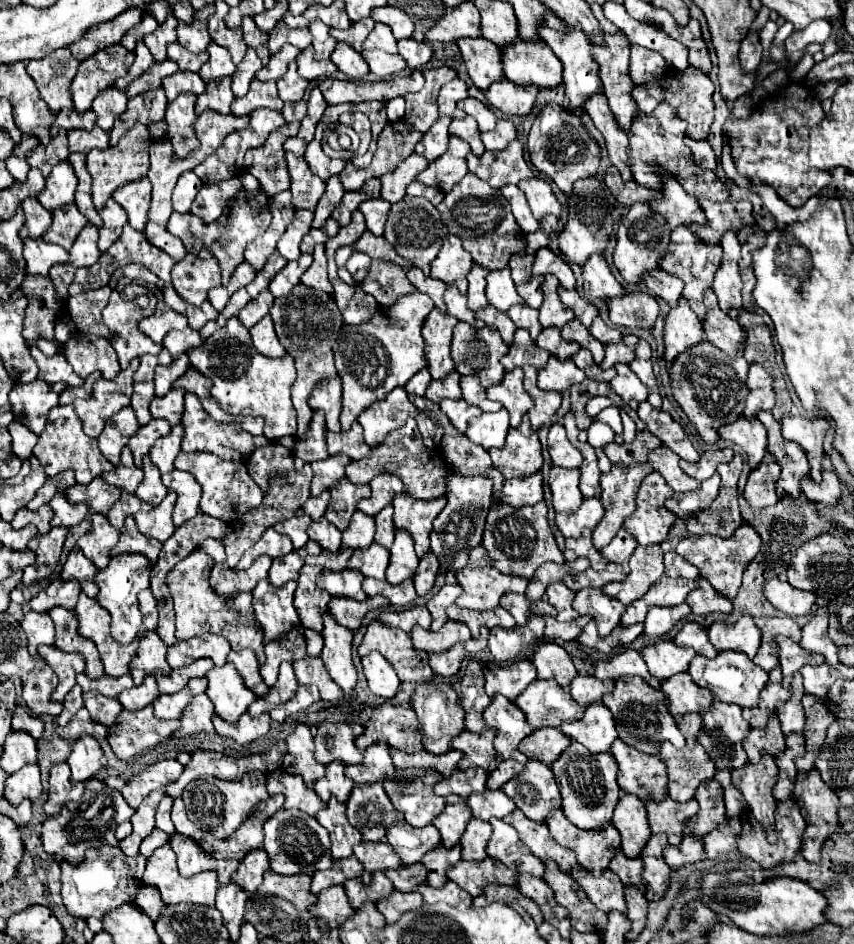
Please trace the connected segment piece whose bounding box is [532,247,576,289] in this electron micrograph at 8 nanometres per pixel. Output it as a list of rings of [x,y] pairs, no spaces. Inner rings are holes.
[[[548,247],[538,251],[536,259],[534,259],[534,267],[532,267],[534,275],[554,275],[562,287],[566,289],[576,289],[576,279],[572,269],[568,267],[568,263],[564,263],[554,251],[550,251]]]

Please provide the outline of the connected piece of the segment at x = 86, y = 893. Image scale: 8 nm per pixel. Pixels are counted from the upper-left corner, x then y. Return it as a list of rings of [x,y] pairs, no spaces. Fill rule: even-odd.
[[[100,847],[86,855],[86,863],[70,865],[62,863],[62,899],[72,917],[88,919],[104,919],[110,911],[122,907],[124,903],[132,903],[138,887],[142,885],[146,857],[138,855],[138,859],[126,859],[118,847]]]

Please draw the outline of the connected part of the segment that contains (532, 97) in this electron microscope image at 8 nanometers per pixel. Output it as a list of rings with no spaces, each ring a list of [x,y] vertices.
[[[508,79],[492,83],[486,101],[504,117],[528,117],[534,109],[538,87],[514,87]]]

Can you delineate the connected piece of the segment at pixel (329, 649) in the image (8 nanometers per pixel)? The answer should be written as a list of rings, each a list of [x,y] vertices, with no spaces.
[[[326,613],[326,623],[324,623],[324,651],[322,651],[322,661],[330,673],[330,677],[336,681],[336,685],[352,699],[354,689],[358,683],[358,671],[352,663],[352,631],[348,627],[342,627],[330,619]]]

